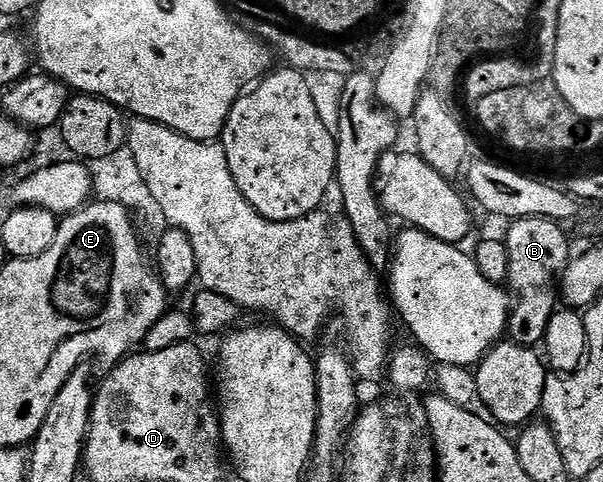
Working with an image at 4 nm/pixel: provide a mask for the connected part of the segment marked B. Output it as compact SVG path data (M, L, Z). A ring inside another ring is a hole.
M529 217L512 221L503 239L508 254L507 286L511 293L508 339L524 348L538 347L546 336L547 323L557 310L556 295L551 282L564 271L571 258L569 242L560 223L545 217Z

